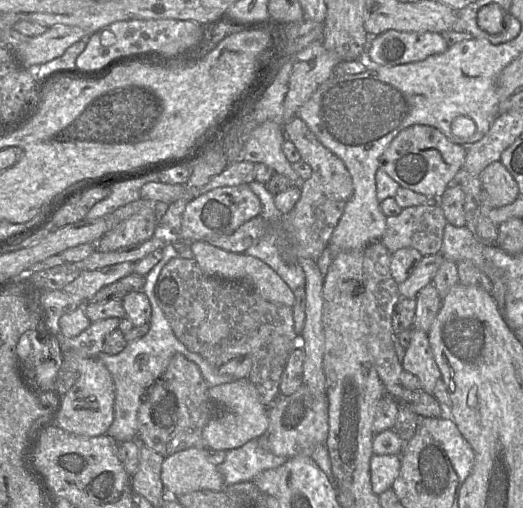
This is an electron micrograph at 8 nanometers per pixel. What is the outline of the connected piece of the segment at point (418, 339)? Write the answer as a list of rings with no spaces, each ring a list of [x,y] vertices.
[[[416,328],[411,329],[410,346],[402,362],[406,372],[415,375],[421,382],[422,390],[433,395],[441,372],[434,359],[427,333]]]

